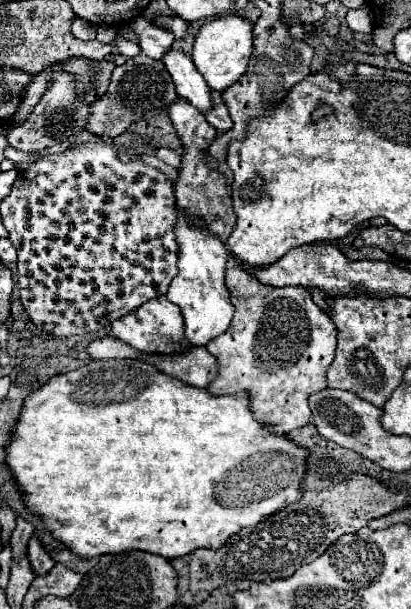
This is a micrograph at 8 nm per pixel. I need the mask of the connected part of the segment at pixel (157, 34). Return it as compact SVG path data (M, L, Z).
M144 16L136 17L136 20L133 20L130 26L134 28L134 32L138 36L138 44L140 44L142 52L146 56L150 56L150 58L160 60L162 54L168 52L172 42L174 42L174 34L172 32L150 24Z

